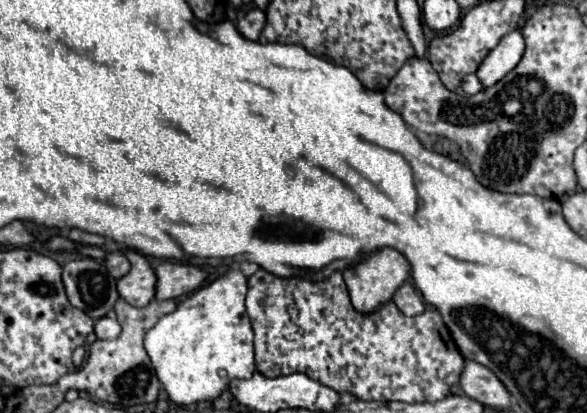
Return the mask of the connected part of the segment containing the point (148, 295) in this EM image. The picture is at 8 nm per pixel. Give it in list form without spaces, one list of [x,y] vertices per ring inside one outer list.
[[[128,250],[128,260],[132,268],[116,284],[120,288],[120,296],[128,300],[128,304],[142,308],[156,296],[156,272],[150,260],[136,250]]]

